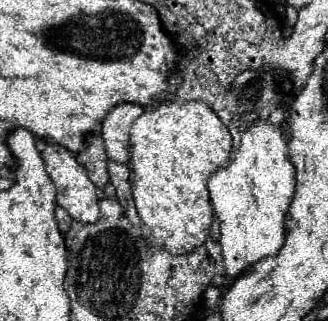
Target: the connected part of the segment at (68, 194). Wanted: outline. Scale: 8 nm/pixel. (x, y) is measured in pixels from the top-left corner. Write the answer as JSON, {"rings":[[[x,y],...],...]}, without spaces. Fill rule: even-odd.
{"rings":[[[46,142],[45,149],[42,149],[43,164],[45,170],[51,178],[51,182],[57,186],[57,204],[63,206],[71,218],[81,220],[81,222],[97,222],[100,218],[99,198],[97,197],[98,188],[91,184],[87,172],[83,170],[83,166],[77,164],[77,160],[73,158],[73,154],[57,144]]]}

